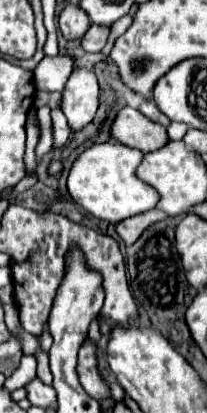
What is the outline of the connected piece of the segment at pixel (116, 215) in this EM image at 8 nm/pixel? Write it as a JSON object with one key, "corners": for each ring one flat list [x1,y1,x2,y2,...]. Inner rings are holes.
{"corners":[[116,141,94,143,86,151,82,151,70,167,66,187,72,201,78,203,88,213,92,213,94,217,110,221,110,223,118,223,126,217,150,211,158,201,156,189,136,179,134,175,142,157,144,157,142,151,136,151]]}

